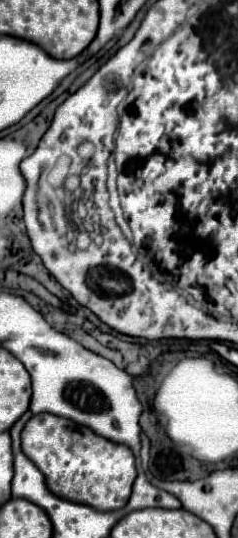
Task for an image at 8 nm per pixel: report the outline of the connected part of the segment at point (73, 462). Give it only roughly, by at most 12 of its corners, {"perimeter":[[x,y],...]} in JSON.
{"perimeter":[[54,414],[22,452],[50,492],[106,512],[136,478],[130,448]]}

